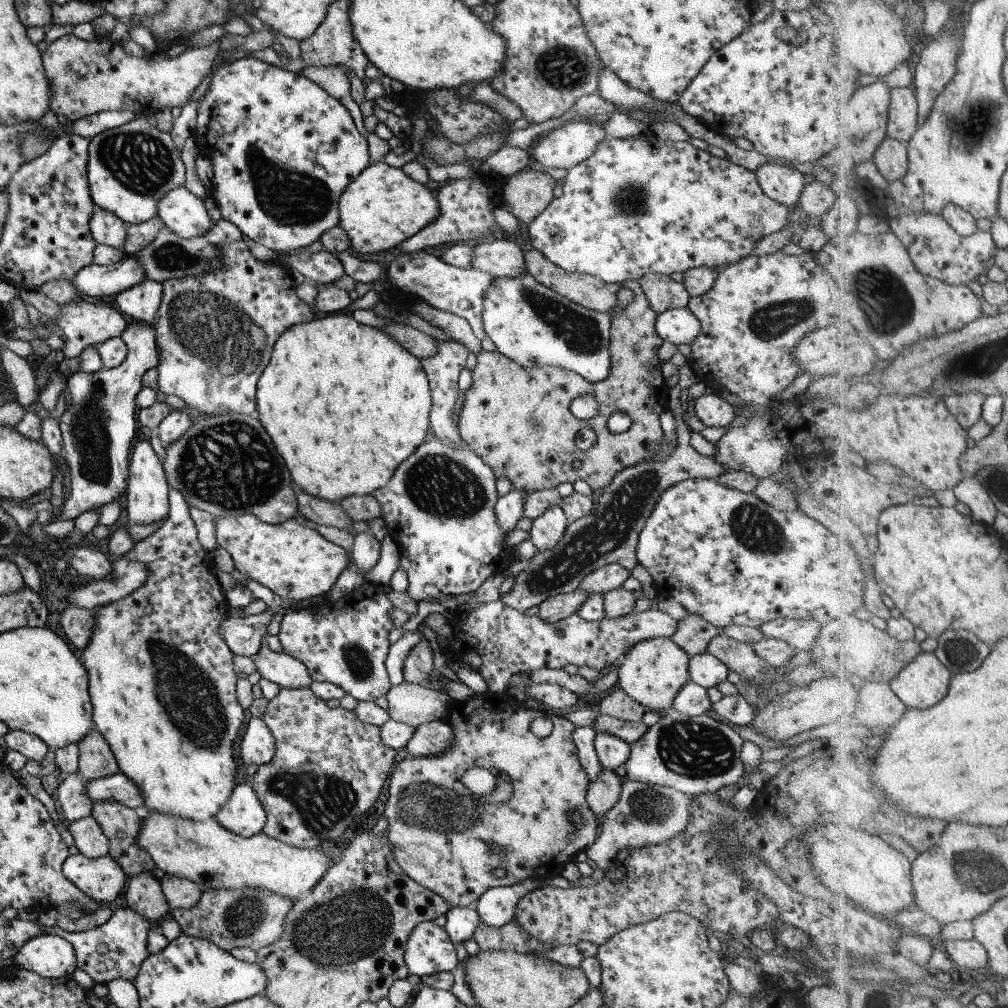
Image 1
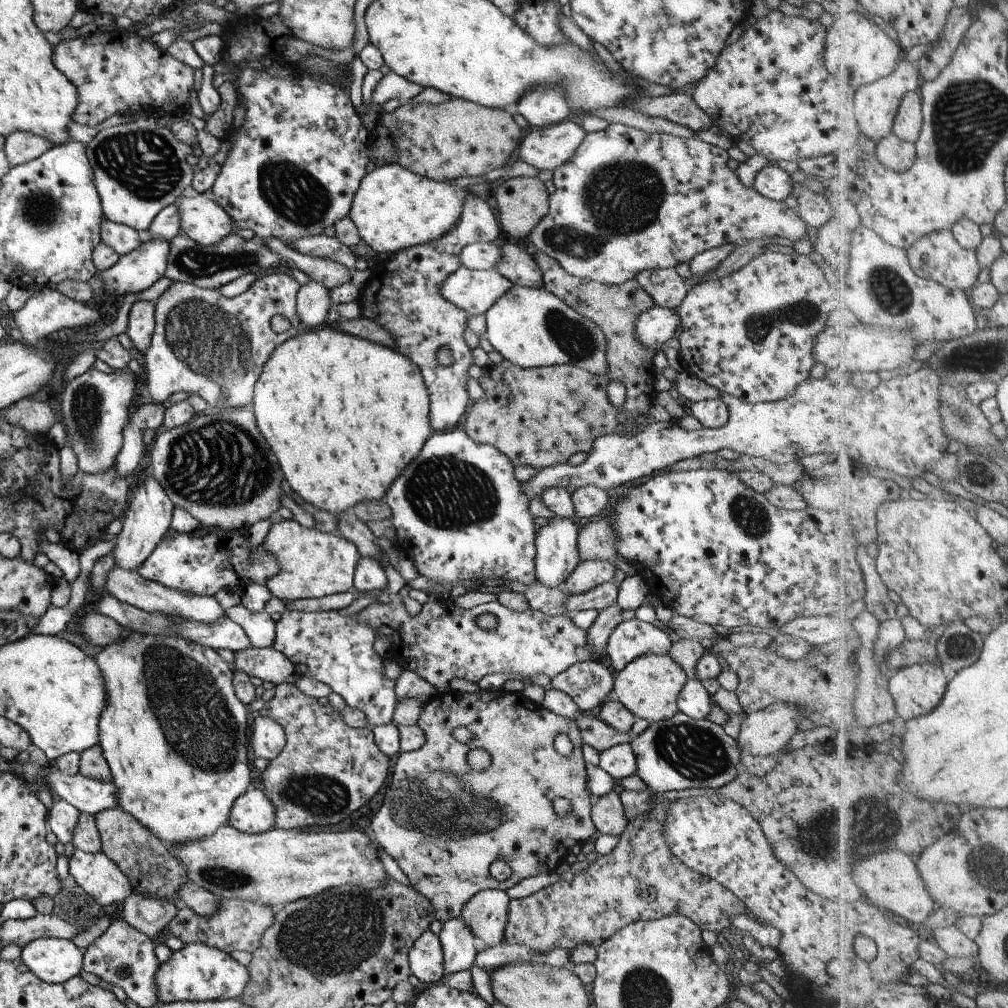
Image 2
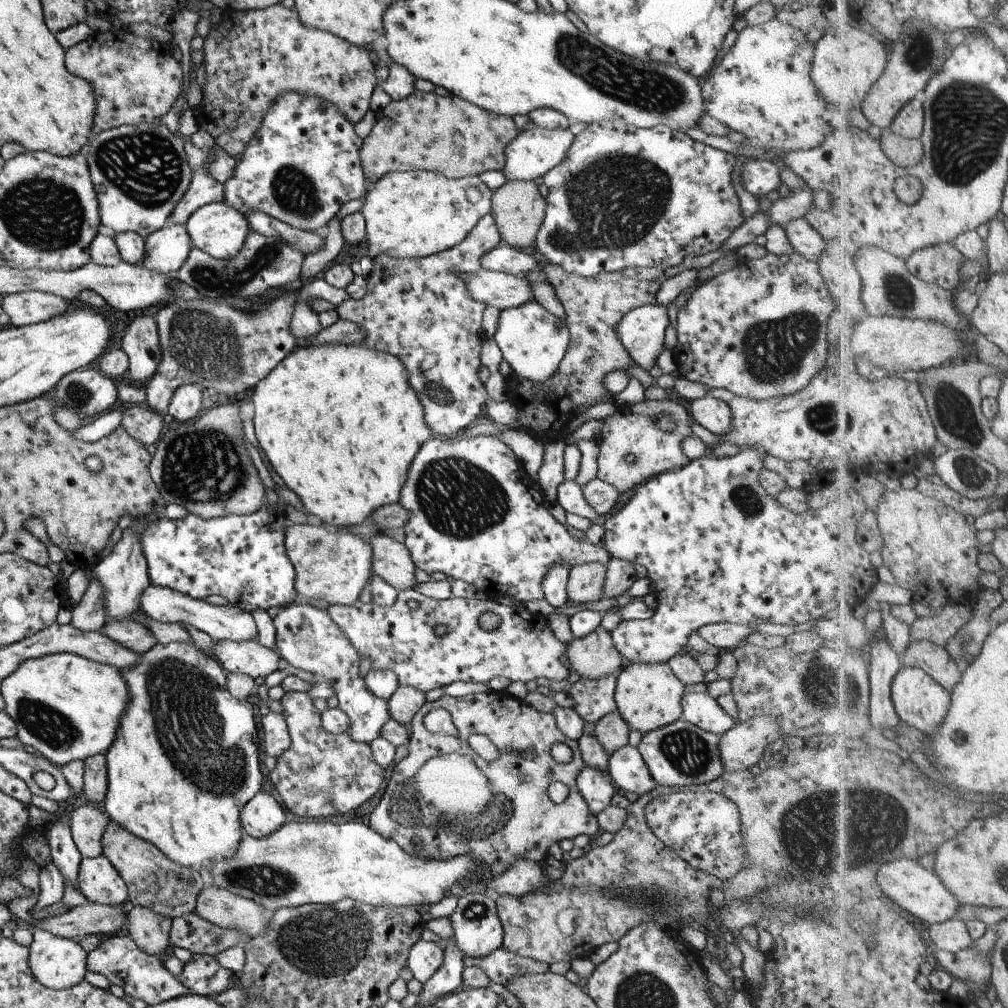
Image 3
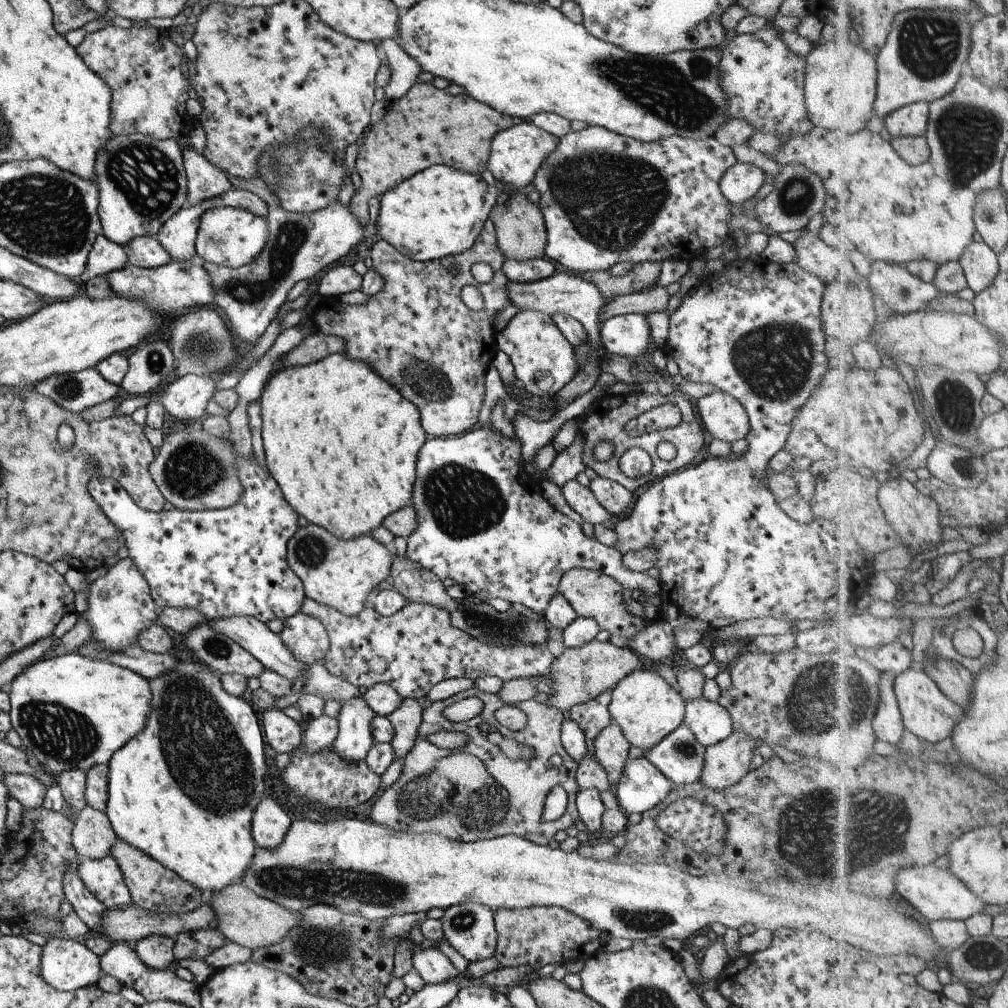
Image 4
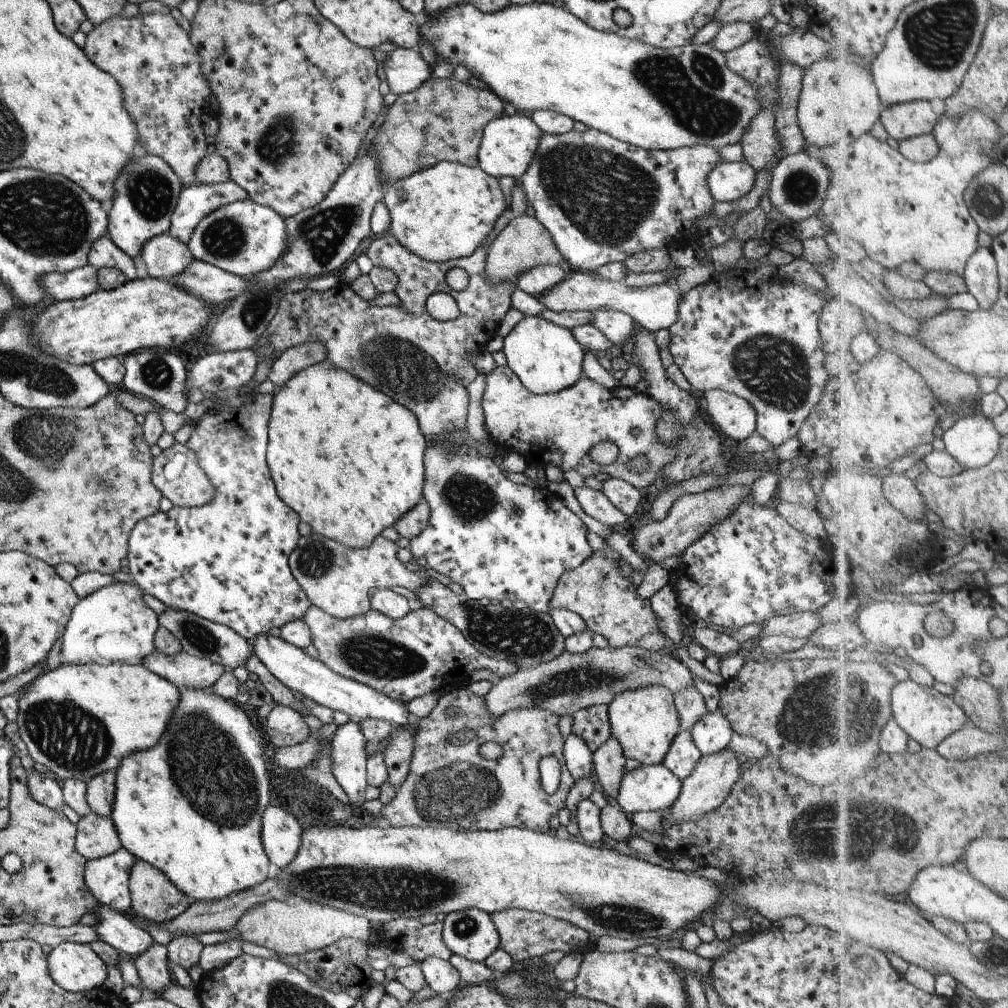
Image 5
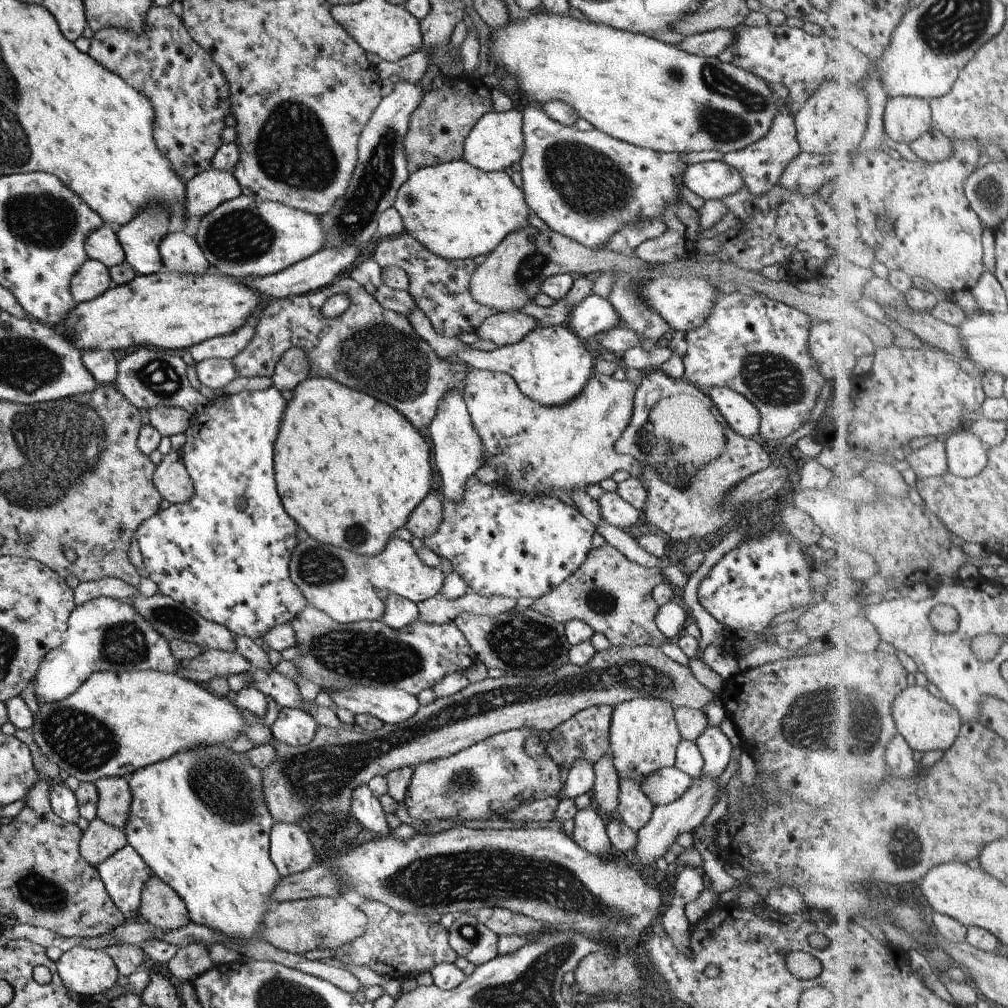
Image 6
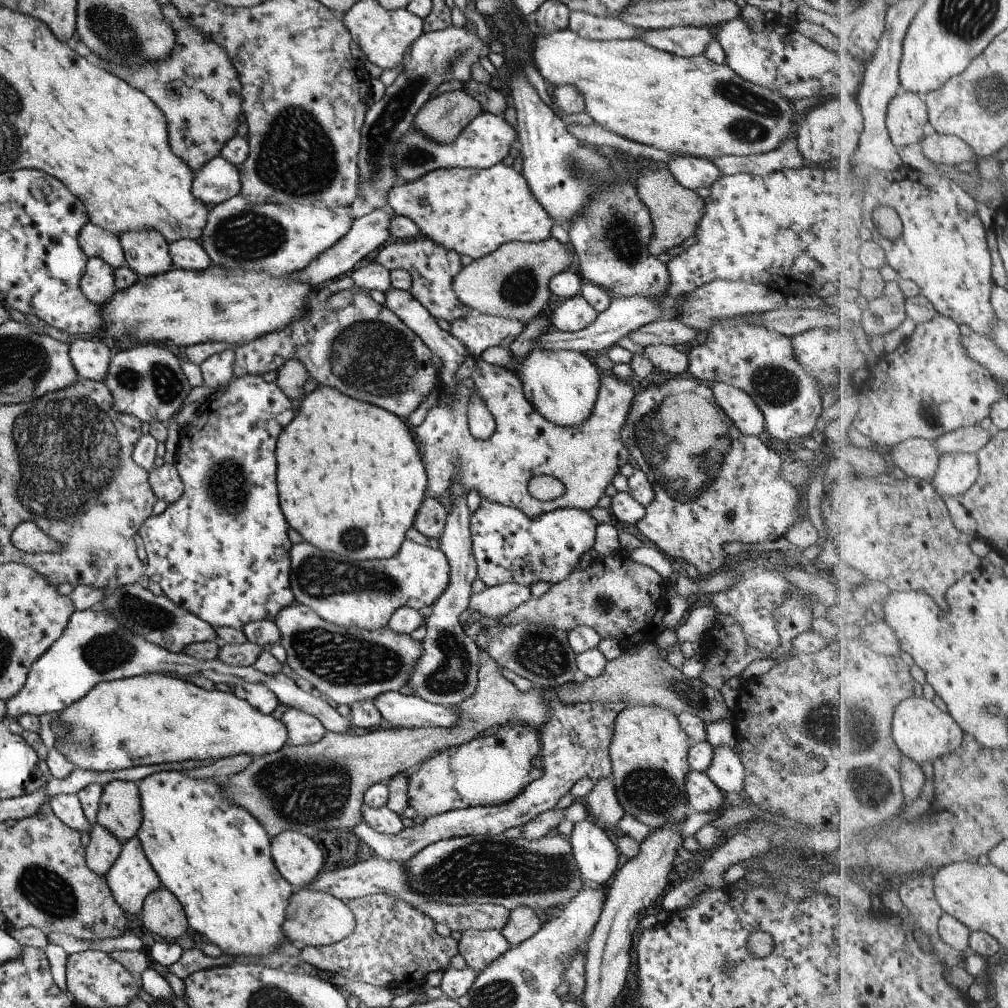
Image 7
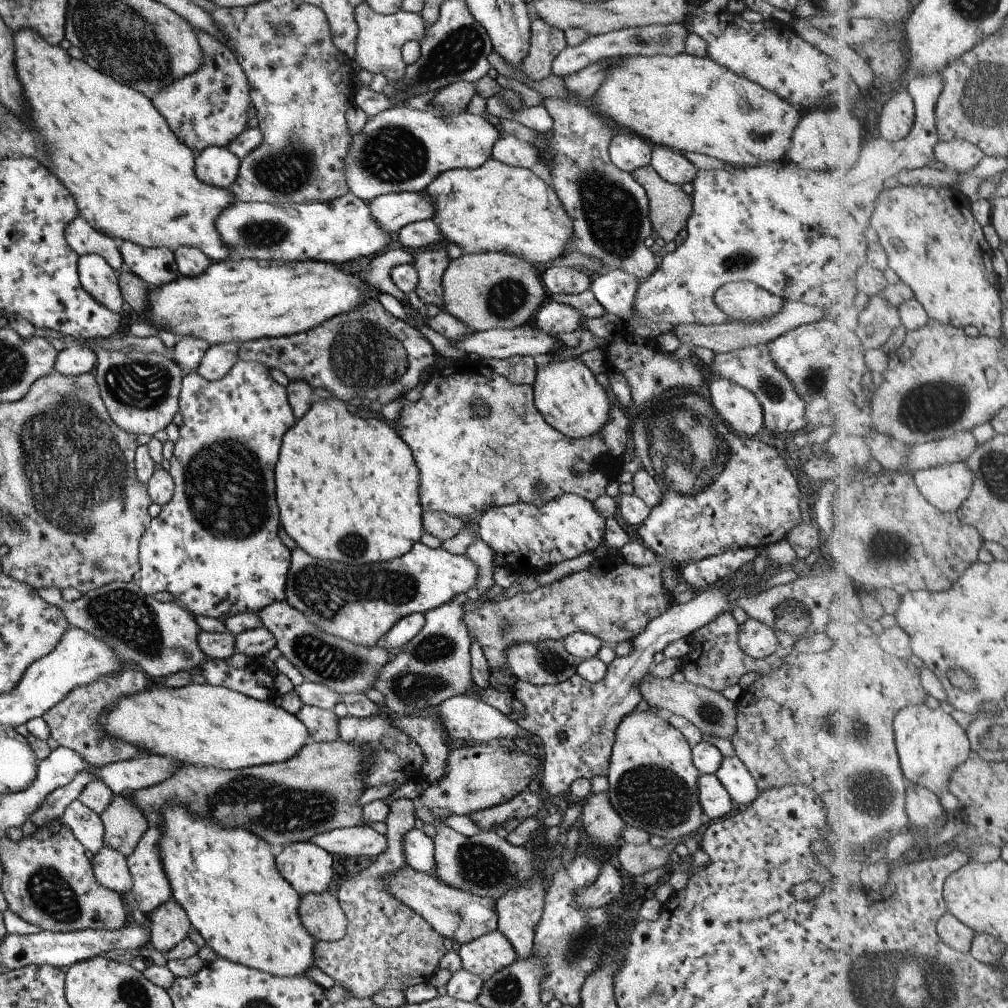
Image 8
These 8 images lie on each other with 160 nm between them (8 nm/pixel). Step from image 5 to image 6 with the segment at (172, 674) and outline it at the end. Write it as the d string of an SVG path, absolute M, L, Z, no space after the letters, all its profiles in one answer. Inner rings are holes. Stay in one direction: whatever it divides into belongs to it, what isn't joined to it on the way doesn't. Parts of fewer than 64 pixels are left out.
M207 649L195 658L181 661L174 673L195 684L206 686L208 679L214 676L227 678L232 674L249 670L252 670L250 662L246 661L236 650Z

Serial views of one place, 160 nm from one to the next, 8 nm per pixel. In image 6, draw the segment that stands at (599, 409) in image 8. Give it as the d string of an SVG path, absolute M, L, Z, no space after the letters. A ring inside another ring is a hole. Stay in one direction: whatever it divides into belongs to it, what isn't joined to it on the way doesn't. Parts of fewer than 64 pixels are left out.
M419 309L406 316L413 330L442 359L456 357L459 362L475 370L490 370L509 375L517 388L538 405L557 406L575 399L594 372L594 360L583 347L582 339L563 325L535 327L516 343L503 345L492 351L478 350L459 341L437 334L427 317Z

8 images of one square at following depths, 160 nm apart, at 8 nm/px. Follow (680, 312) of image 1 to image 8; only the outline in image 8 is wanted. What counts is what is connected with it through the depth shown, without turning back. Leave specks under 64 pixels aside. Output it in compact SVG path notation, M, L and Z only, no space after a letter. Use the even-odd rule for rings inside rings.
M547 299L534 312L529 324L555 336L559 332L573 332L579 326L581 316L573 306Z

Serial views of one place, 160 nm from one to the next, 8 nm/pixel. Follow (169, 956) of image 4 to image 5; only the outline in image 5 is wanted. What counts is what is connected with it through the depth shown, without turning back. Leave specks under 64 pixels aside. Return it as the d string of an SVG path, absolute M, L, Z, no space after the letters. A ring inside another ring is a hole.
M153 941L141 954L132 958L146 995L160 993L173 979L168 968L165 945Z

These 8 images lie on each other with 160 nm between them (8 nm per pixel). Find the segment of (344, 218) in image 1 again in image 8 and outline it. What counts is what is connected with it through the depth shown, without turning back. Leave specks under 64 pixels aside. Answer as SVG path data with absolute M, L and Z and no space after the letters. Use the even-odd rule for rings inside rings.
M489 157L480 167L476 169L449 169L439 173L422 191L432 201L434 208L433 216L430 218L437 226L438 231L444 240L451 244L456 244L463 253L505 253L524 258L526 261L533 263L534 266L539 266L541 269L548 264L554 264L561 258L561 254L571 247L572 239L572 224L571 219L567 216L565 210L561 206L558 196L541 178L531 173L529 169L512 167L505 165L495 159Z

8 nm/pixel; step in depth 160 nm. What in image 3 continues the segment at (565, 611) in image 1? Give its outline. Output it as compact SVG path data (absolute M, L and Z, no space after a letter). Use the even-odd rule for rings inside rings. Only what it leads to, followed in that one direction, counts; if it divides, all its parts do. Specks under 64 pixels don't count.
M613 558L608 560L606 566L602 598L624 599L628 588L634 584L633 567L630 562Z

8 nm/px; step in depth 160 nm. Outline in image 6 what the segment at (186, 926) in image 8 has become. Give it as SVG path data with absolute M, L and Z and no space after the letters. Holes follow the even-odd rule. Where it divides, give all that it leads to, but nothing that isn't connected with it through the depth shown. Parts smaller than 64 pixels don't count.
M151 874L140 890L141 918L163 932L181 928L190 920L184 902L168 884Z

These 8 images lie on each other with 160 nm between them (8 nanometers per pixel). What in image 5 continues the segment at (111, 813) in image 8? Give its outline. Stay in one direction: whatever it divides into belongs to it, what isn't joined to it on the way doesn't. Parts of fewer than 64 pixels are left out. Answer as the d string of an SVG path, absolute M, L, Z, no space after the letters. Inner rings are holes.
M114 771L92 776L86 782L85 800L91 811L108 817L114 797Z

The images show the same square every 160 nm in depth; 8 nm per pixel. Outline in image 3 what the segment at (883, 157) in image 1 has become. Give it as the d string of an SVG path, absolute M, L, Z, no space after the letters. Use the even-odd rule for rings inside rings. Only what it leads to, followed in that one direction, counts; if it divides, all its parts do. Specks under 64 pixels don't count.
M891 128L878 134L885 154L900 167L912 167L924 157L924 146L920 139L908 139Z

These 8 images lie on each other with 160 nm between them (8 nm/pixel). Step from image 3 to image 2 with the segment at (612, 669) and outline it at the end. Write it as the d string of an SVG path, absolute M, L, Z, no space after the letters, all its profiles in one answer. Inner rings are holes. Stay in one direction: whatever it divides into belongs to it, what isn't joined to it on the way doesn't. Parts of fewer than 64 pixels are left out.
M615 605L607 606L605 610L598 612L595 621L586 631L585 646L591 652L593 661L596 663L604 662L607 664L608 657L605 653L605 646L607 646L607 640L617 627L617 624L622 622L620 612Z

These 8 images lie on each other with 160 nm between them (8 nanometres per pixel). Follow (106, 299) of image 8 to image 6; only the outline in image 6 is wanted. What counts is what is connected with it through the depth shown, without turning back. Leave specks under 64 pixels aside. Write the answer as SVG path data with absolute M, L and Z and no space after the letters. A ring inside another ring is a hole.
M87 259L71 277L70 295L75 303L91 300L110 287L108 268Z

